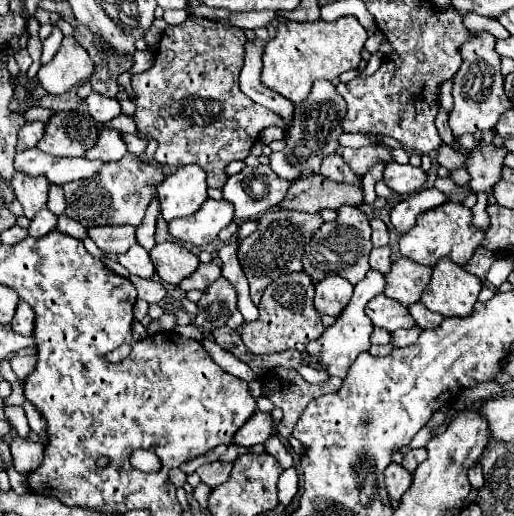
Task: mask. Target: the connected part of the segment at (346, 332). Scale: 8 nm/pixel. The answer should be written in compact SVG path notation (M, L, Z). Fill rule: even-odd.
M369 270L367 276L355 284L355 292L353 292L353 298L351 302L347 304L347 308L339 314L337 322L329 328L325 328L325 332L315 340L315 342L309 342L305 348L311 356L319 358L317 362L321 364L323 370L327 370L329 376L337 376L337 378L345 378L349 366L355 362L355 358L361 354L361 352L367 352L371 342L369 342L369 334L373 332L373 322L371 318L365 314L365 306L371 298L375 298L377 294L381 294L385 288L385 278L381 272L377 270Z

